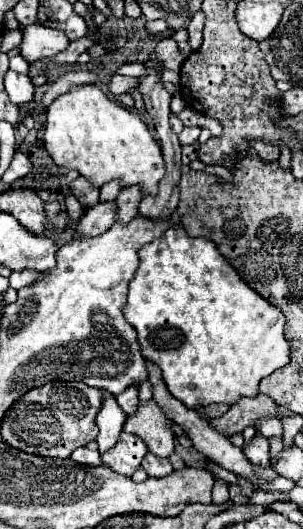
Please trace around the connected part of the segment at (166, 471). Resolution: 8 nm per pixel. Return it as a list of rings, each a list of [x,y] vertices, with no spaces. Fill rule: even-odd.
[[[146,453],[144,461],[142,461],[142,467],[146,469],[146,473],[148,473],[150,477],[166,477],[166,475],[170,475],[170,473],[174,471],[168,459],[156,457],[156,455],[152,455],[152,453]]]

